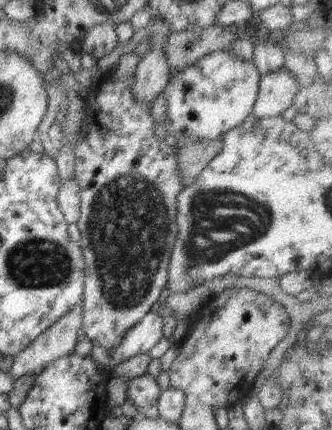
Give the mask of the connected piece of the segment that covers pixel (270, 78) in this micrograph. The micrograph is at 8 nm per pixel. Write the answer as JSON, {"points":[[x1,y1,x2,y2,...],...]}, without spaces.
{"points":[[284,67,260,75,259,94,252,115,258,119,282,116,288,108,293,107,299,89,294,76,291,76]]}

